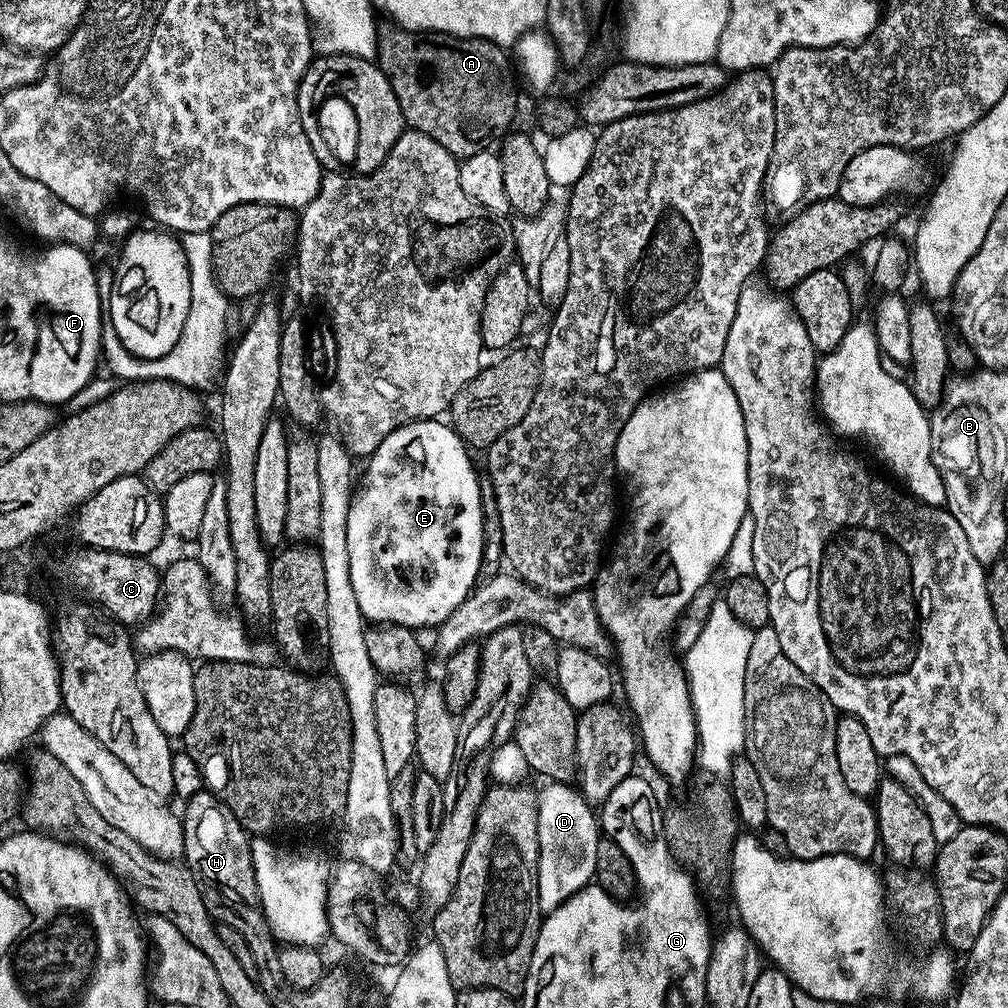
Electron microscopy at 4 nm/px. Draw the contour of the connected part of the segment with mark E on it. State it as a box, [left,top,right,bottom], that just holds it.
[346,419,482,630]

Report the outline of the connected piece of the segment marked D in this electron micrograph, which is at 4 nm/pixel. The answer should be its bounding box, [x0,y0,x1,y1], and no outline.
[537,782,602,914]

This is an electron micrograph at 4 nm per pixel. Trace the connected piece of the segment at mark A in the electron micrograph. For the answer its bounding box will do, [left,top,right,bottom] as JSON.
[374,22,518,158]

